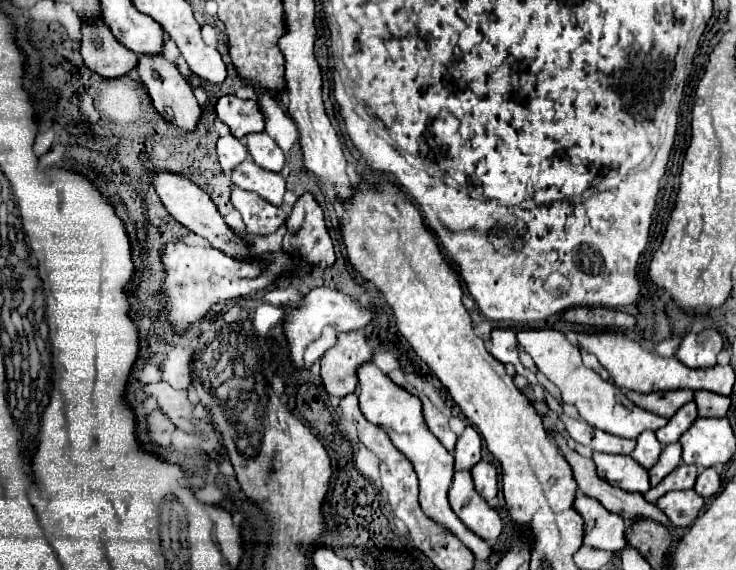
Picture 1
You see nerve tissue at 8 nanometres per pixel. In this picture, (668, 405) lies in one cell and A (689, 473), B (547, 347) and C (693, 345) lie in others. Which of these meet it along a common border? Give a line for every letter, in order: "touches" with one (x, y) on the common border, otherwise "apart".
A: apart
B: touches (643, 407)
C: apart

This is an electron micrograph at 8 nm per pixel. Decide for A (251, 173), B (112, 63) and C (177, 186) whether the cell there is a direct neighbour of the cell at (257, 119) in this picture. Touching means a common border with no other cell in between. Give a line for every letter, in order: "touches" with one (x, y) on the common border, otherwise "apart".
A: apart
B: apart
C: apart

